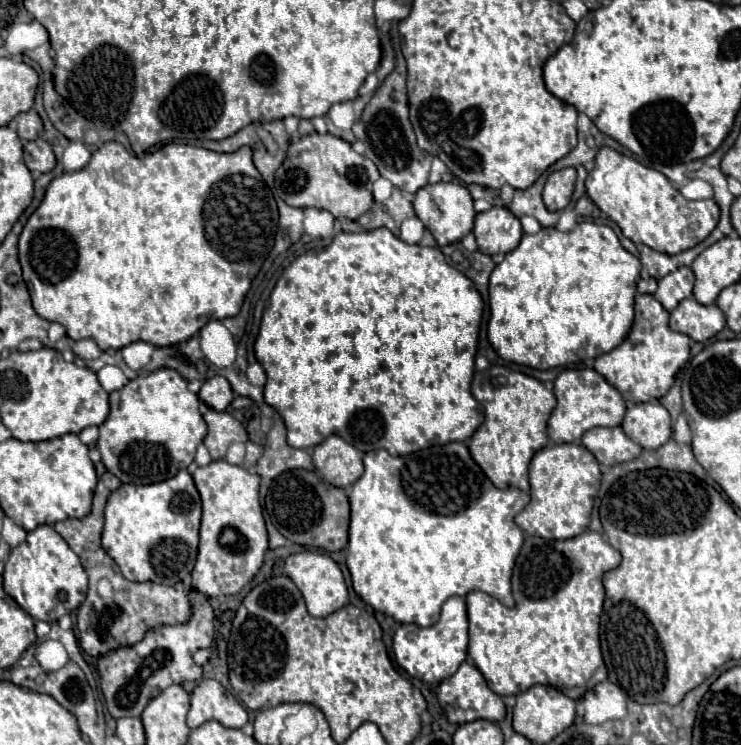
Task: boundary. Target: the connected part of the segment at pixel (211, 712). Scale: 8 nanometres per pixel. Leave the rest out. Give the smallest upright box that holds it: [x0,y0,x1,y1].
[187,679,247,729]

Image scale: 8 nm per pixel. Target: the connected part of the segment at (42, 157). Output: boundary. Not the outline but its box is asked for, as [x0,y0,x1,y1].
[23,139,55,173]

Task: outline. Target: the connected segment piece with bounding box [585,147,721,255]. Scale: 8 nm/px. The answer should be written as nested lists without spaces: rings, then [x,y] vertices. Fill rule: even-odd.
[[[611,147],[599,149],[595,169],[587,175],[585,187],[593,203],[621,227],[627,239],[667,255],[681,253],[705,241],[717,227],[721,215],[715,199],[689,201],[663,173],[641,165],[633,157],[621,155]]]

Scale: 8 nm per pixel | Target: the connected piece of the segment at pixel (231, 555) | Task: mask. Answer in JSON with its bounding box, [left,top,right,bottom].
[191,459,269,597]

